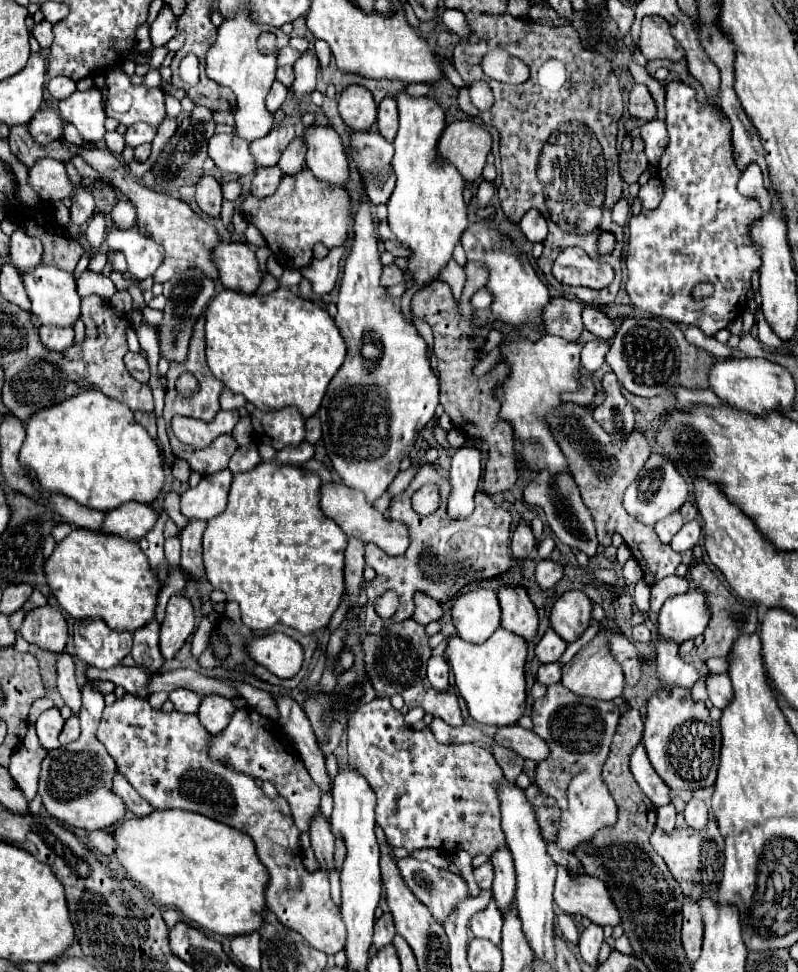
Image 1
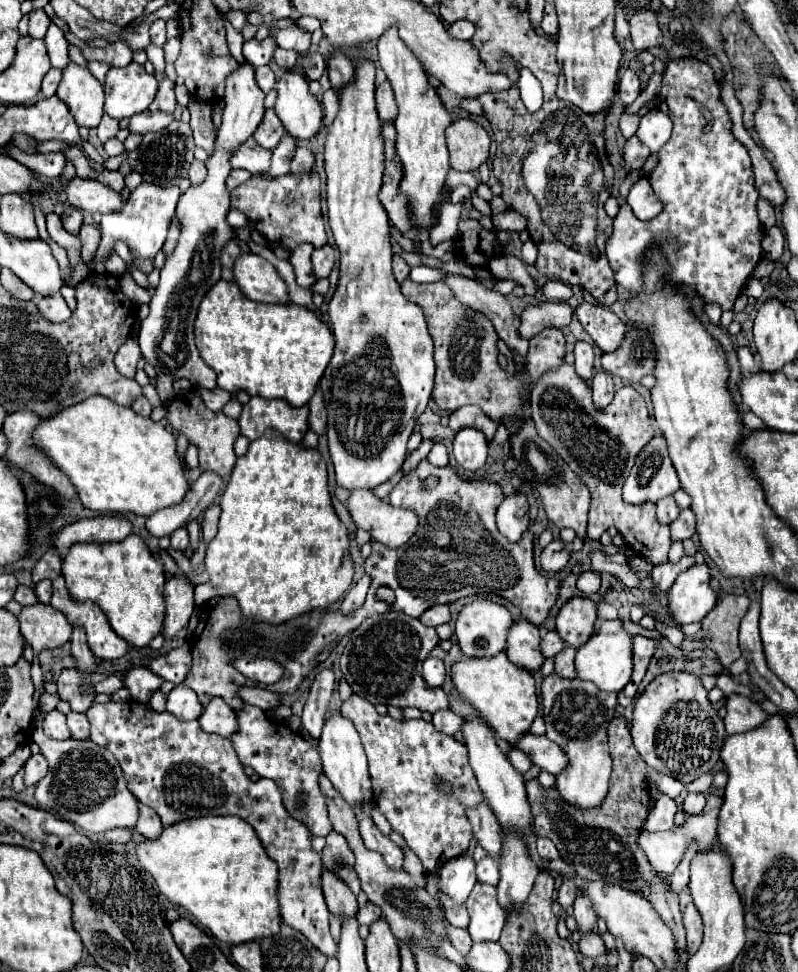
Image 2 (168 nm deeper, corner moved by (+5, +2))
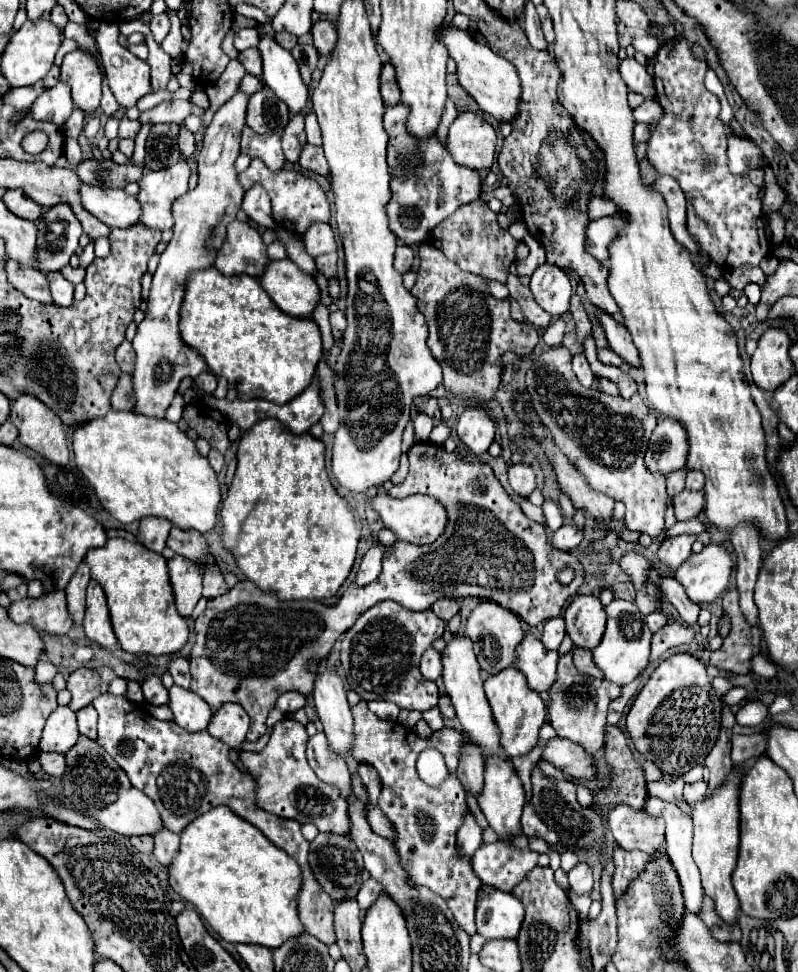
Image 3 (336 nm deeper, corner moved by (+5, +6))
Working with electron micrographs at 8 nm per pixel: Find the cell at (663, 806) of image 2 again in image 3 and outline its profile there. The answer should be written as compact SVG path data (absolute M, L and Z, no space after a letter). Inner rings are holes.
M650 797L646 801L646 813L650 817L662 817L666 821L666 843L668 843L668 859L680 879L680 887L682 887L682 895L684 895L684 905L688 911L696 913L700 909L700 899L704 895L702 891L702 885L700 885L700 871L690 855L690 847L692 847L692 819L682 813L674 803L668 803L668 801L662 801L662 799L656 799L656 797Z

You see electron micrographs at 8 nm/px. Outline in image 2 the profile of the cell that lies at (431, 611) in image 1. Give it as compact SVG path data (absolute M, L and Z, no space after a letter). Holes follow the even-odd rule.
M434 605L422 613L420 621L428 627L438 627L438 625L450 621L450 609L448 609L448 605Z

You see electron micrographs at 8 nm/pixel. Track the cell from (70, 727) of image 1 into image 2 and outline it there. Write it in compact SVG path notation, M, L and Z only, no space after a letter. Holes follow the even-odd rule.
M68 713L68 727L74 739L88 739L90 737L90 723L86 713Z

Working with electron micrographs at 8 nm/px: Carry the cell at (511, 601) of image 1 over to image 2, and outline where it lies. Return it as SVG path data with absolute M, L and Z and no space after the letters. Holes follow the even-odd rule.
M514 621L508 633L508 649L506 655L518 667L524 667L528 673L538 673L544 663L544 655L540 651L540 633L538 627L530 621Z

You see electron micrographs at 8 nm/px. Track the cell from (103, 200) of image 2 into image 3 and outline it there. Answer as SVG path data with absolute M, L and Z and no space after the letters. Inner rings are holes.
M82 183L80 199L84 209L108 227L130 227L138 223L140 205L134 195L126 195L122 189L100 189Z

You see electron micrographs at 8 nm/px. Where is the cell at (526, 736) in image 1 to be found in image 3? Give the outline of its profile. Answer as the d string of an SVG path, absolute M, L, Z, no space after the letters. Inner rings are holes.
M554 737L544 743L542 757L560 769L564 775L574 779L592 779L594 775L594 761L584 755L584 749L568 739Z

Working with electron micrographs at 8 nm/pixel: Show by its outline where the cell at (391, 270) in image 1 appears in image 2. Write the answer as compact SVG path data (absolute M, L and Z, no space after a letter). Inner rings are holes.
M394 255L392 267L394 267L394 277L396 277L398 283L402 283L404 279L408 279L408 275L410 275L410 265L408 265L400 255Z

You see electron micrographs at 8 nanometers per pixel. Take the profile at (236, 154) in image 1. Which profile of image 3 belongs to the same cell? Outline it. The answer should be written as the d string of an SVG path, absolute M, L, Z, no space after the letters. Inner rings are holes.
M250 127L242 133L242 153L248 157L262 159L268 169L278 171L284 165L284 155L280 147L280 137L276 135L256 135Z

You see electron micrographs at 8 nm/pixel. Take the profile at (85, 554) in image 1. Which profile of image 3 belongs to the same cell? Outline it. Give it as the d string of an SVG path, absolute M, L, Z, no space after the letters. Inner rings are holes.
M108 539L108 543L100 549L90 549L84 557L84 563L90 567L90 577L100 583L106 593L110 619L114 633L120 641L120 647L132 655L148 653L148 655L174 655L178 653L186 639L188 639L188 623L184 617L178 615L172 603L172 587L168 585L168 567L166 559L150 549L142 547L140 543L130 543L126 539Z

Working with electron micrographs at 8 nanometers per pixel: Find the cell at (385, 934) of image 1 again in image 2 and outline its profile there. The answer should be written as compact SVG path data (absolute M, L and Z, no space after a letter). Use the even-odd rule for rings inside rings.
M366 903L364 907L360 907L360 911L358 911L358 923L360 925L372 925L376 919L380 919L382 917L382 911L380 911L380 907L376 907L374 903Z

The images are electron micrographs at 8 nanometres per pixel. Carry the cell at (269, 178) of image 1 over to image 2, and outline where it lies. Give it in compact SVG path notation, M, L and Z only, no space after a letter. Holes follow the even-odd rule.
M286 135L278 147L272 151L272 167L270 167L270 175L272 177L280 177L290 173L290 161L292 161L292 151L296 151L298 141L292 135Z

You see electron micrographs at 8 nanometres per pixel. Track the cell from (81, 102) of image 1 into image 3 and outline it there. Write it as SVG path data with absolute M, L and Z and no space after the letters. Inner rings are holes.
M76 49L64 57L60 69L62 69L60 81L70 85L74 105L82 109L86 115L94 113L100 105L102 95L102 75L96 59Z

